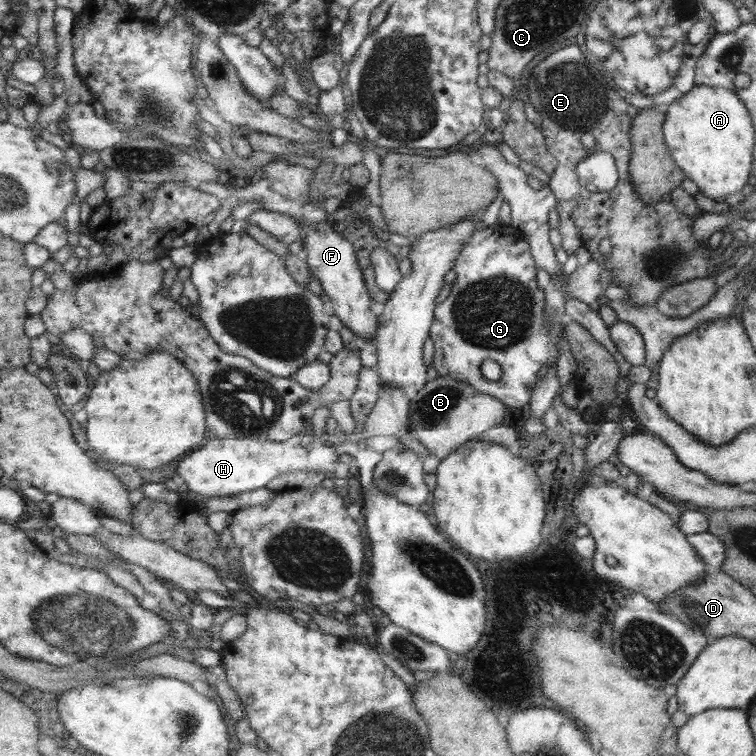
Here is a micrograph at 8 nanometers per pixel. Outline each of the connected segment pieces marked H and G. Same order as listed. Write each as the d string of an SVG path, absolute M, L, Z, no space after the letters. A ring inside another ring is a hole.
M295 435L286 441L264 438L215 438L207 440L200 448L183 456L177 468L178 481L184 489L204 497L237 496L241 492L265 488L269 482L287 472L317 472L332 478L333 463L345 458L329 443L318 448L305 447L305 435Z
M495 224L493 226L485 227L483 229L475 231L475 234L471 235L471 241L467 243L467 246L463 247L463 251L459 253L459 259L455 261L454 268L452 269L456 273L456 279L453 282L453 288L450 295L446 300L437 305L435 308L435 318L433 327L430 333L430 338L434 343L434 355L432 364L437 370L437 374L443 376L450 376L453 379L467 381L475 387L475 389L491 394L497 398L500 398L502 402L505 402L510 408L520 409L525 404L530 404L531 394L533 394L535 386L537 386L539 372L543 368L549 368L555 364L557 360L558 340L561 336L564 336L564 326L566 323L565 319L559 320L559 323L547 323L547 294L546 289L542 290L539 288L539 280L537 280L537 272L539 268L531 253L531 244L525 240L525 237L521 234L519 229L516 229L511 224L507 226L501 226ZM487 359L493 359L499 364L503 365L503 378L499 382L489 382L483 378L481 374L481 365Z

